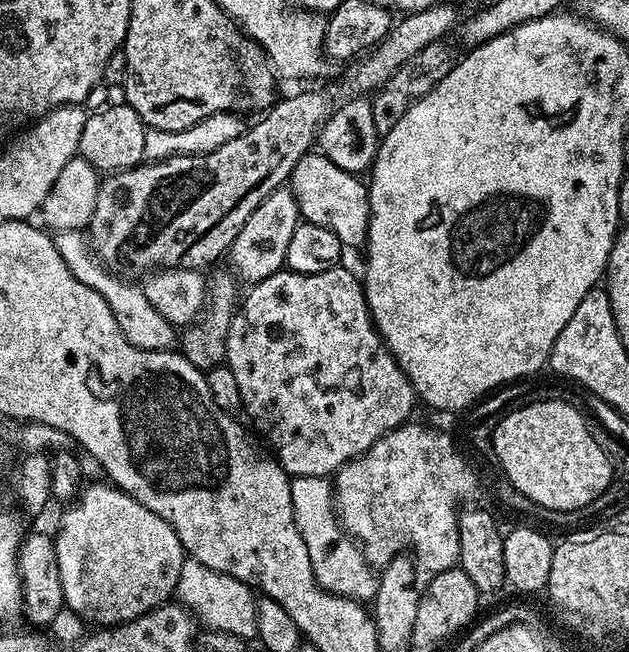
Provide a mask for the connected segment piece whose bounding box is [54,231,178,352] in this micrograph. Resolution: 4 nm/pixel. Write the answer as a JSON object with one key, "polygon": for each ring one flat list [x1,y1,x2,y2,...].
{"polygon":[[83,231,79,232,58,232,55,233,56,249,58,254,62,254,62,262,70,266,70,274,78,278,85,286,90,286,106,298,106,306,114,310,114,318,126,338,134,346,142,350,162,350,169,351,177,343,178,328,177,325,166,322,154,306,150,306,150,298,146,298,143,287,127,284,123,275,117,274,113,269,107,268,92,251,91,243]]}

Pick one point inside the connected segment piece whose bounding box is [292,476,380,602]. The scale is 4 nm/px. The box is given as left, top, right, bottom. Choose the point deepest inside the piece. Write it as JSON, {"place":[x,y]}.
{"place":[339,565]}

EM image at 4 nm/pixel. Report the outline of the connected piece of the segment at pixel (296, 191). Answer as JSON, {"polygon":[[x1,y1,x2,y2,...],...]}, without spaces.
{"polygon":[[319,150,307,152,298,166,294,166,290,177,290,187,301,217,307,223,326,226,326,230,338,234,345,249,363,249,368,238,368,184,360,180,363,179,359,175,342,170,342,166,334,166,334,162,330,162,330,158,326,158]]}

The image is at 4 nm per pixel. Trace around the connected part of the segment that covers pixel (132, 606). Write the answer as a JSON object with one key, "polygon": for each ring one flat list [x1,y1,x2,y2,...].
{"polygon":[[108,482,103,483,104,484,92,484,89,488,87,485,87,487,65,507,69,508,65,510,64,517,60,520,60,529,54,532,56,553,58,554,58,574,62,577,64,603,67,608,76,612,84,622,87,622,89,625,92,623,92,626,124,624,128,620,133,620,142,614,146,614,150,610,159,608,161,604,169,603,169,601,173,599,176,587,178,586,178,574,182,574,182,562,186,559,182,542,178,538,178,534,170,526,170,522,158,518,158,514,154,514,154,510,146,510,146,506,142,506,142,502,138,502,120,488]]}

